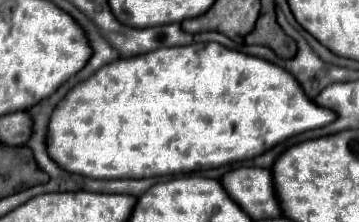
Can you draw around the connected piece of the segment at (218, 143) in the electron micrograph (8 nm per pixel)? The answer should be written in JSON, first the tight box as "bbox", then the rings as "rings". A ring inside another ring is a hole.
{"bbox":[48,43,334,179],"rings":[[[206,43],[200,53],[198,45],[186,45],[186,47],[162,47],[158,51],[150,51],[146,55],[136,55],[136,57],[124,57],[114,63],[104,65],[98,73],[94,73],[90,79],[84,83],[78,83],[56,107],[56,111],[50,117],[48,133],[50,133],[50,145],[48,145],[48,155],[66,171],[78,173],[84,177],[92,179],[144,179],[144,177],[162,177],[162,175],[182,175],[182,173],[192,173],[200,169],[214,169],[238,161],[248,161],[254,159],[278,143],[284,143],[286,139],[300,135],[310,129],[320,129],[330,125],[334,119],[334,111],[326,111],[324,107],[318,107],[306,93],[302,91],[300,83],[294,81],[294,75],[290,75],[284,67],[274,65],[266,59],[246,55],[240,51],[226,49],[220,43]]]}

